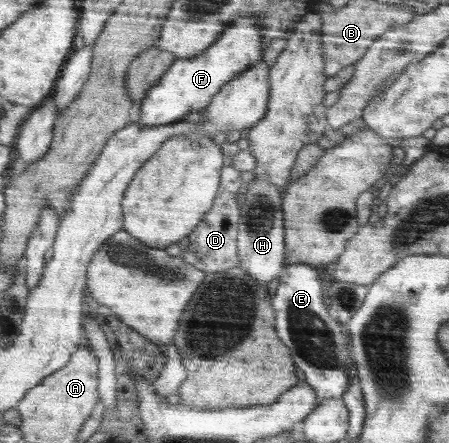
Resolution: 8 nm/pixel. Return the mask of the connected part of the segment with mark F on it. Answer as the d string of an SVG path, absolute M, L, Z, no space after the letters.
M238 18L225 34L214 46L211 46L209 50L201 56L192 58L177 58L177 62L168 69L168 73L160 79L158 85L152 87L151 91L148 91L146 99L141 104L141 112L139 123L142 126L148 126L148 128L154 128L154 126L166 126L168 124L174 124L186 119L188 114L192 112L200 112L204 108L208 108L213 104L214 97L218 96L218 93L222 92L222 89L230 83L230 81L236 79L240 73L246 71L246 69L252 67L252 65L262 60L262 48L260 48L260 24L256 18Z

